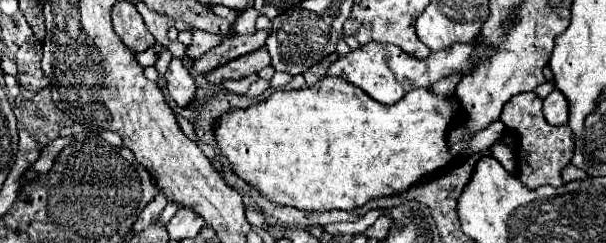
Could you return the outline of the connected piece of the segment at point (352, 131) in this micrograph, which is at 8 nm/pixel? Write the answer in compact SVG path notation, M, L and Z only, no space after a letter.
M325 77L323 81L315 83L313 87L305 87L305 89L299 89L299 91L293 91L293 89L291 91L275 91L271 97L267 97L265 101L261 101L257 105L251 105L247 109L231 109L219 121L215 121L213 131L215 131L215 141L217 141L219 149L223 151L227 161L231 163L233 173L239 179L243 179L247 185L251 185L255 191L259 191L265 199L269 199L273 203L279 203L279 205L305 209L305 211L329 211L329 209L347 209L347 211L351 211L359 205L365 205L367 201L371 201L375 197L405 191L407 187L415 185L423 175L431 175L431 173L443 169L463 149L467 149L469 147L469 137L467 137L467 141L461 141L459 145L453 145L453 147L447 145L447 129L453 125L457 113L459 113L459 107L455 105L453 97L443 99L443 97L433 95L429 89L411 89L395 105L383 105L383 103L371 99L367 93L363 93L363 89L359 89L357 85L351 85L349 81L343 81L339 77Z

